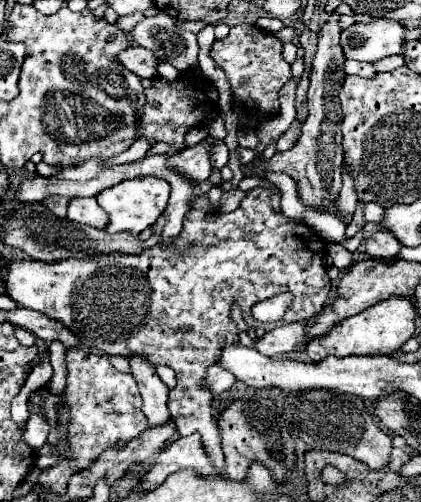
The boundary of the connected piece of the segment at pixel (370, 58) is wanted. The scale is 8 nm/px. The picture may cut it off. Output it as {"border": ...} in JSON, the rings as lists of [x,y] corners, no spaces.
{"border":[[[370,19],[368,23],[354,23],[348,29],[344,29],[340,37],[344,57],[374,63],[378,59],[398,55],[402,53],[402,31],[404,31],[402,25],[398,25],[396,21],[388,21],[388,19]]]}

